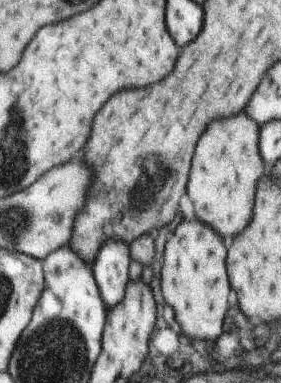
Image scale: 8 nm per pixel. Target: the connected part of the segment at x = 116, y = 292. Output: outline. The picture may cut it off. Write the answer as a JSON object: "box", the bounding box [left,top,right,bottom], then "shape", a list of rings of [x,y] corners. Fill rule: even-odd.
{"box":[91,242,128,316],"shape":[[[106,242],[101,246],[100,252],[91,263],[93,268],[94,279],[97,280],[98,294],[102,298],[102,302],[107,307],[107,316],[109,308],[120,304],[122,297],[125,294],[125,289],[128,288],[128,280],[126,280],[126,266],[128,266],[128,248],[122,242]]]}

